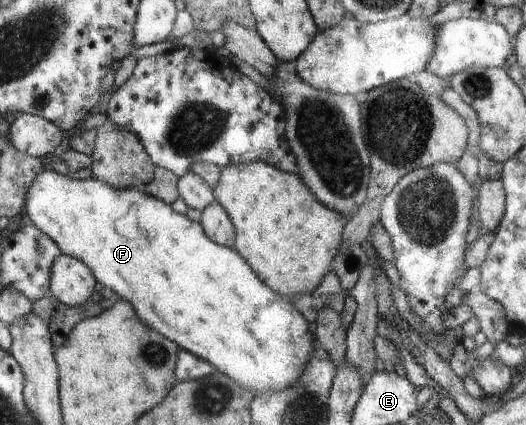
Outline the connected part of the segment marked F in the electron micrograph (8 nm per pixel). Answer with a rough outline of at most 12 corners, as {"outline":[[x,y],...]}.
{"outline":[[50,166],[26,213],[242,389],[313,327],[167,201]]}

